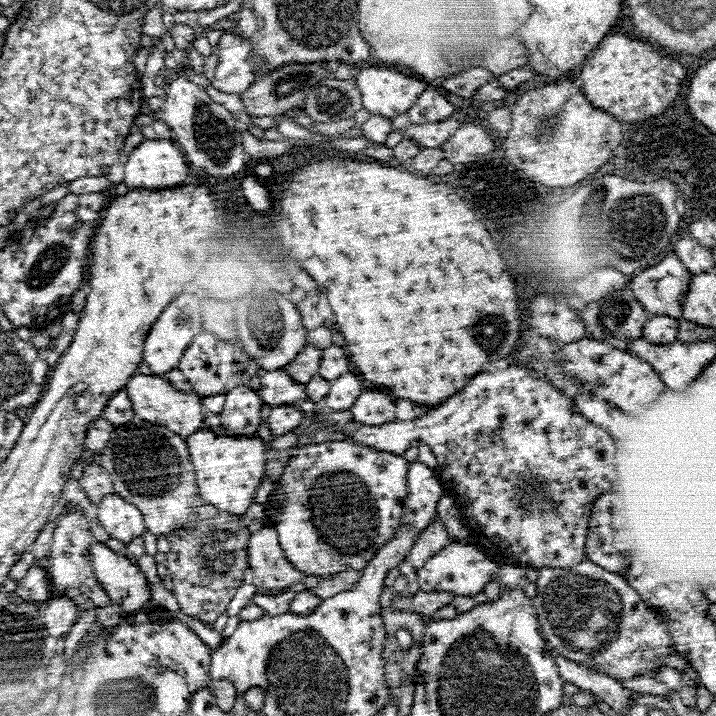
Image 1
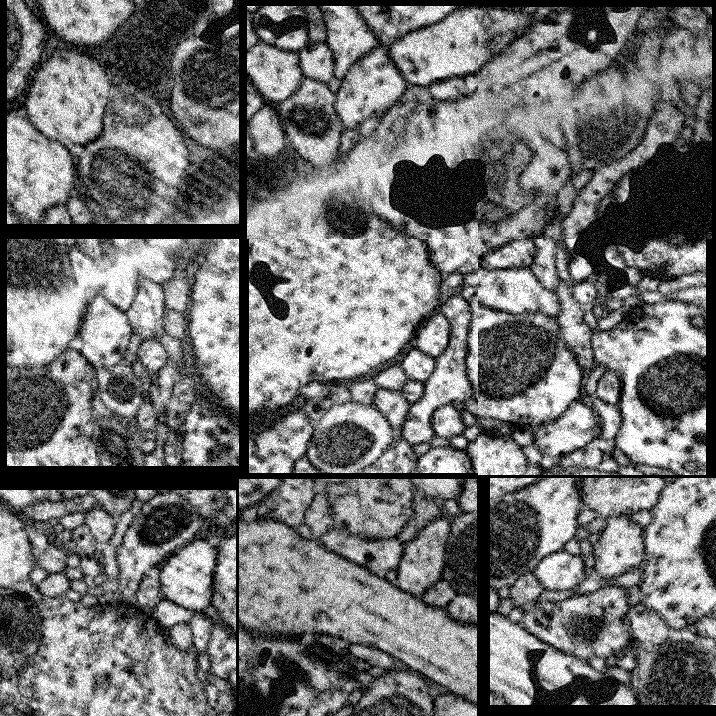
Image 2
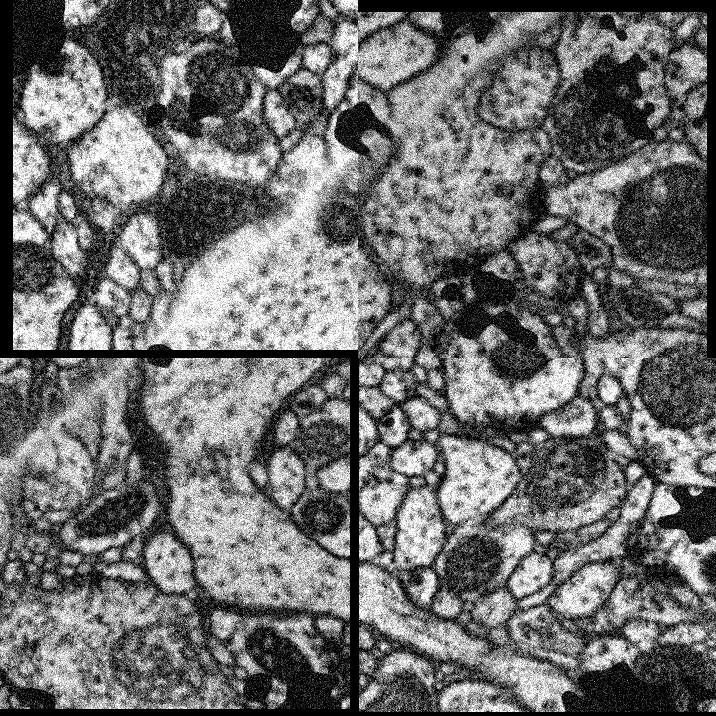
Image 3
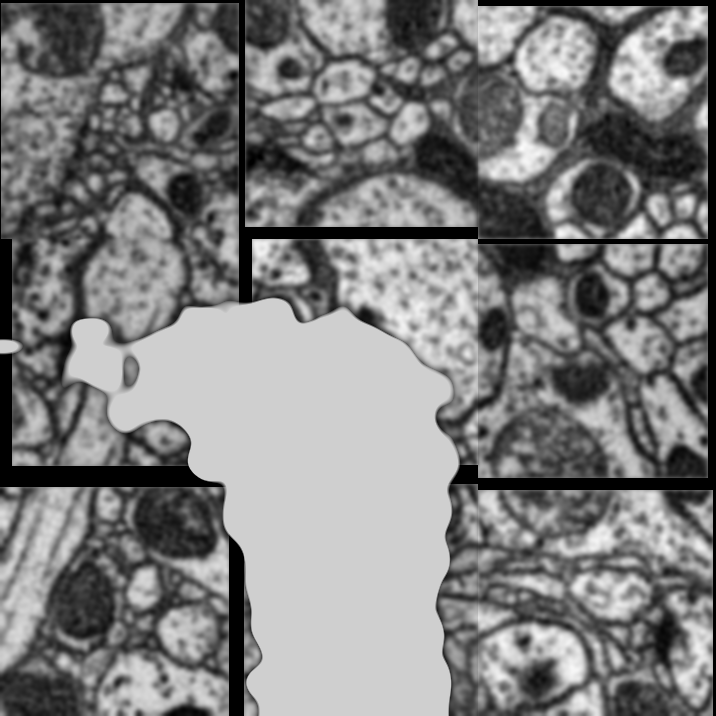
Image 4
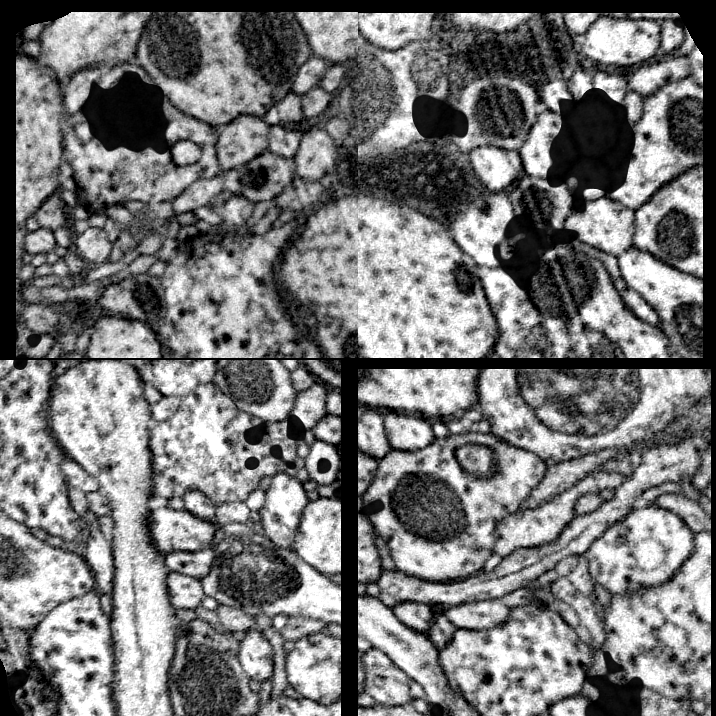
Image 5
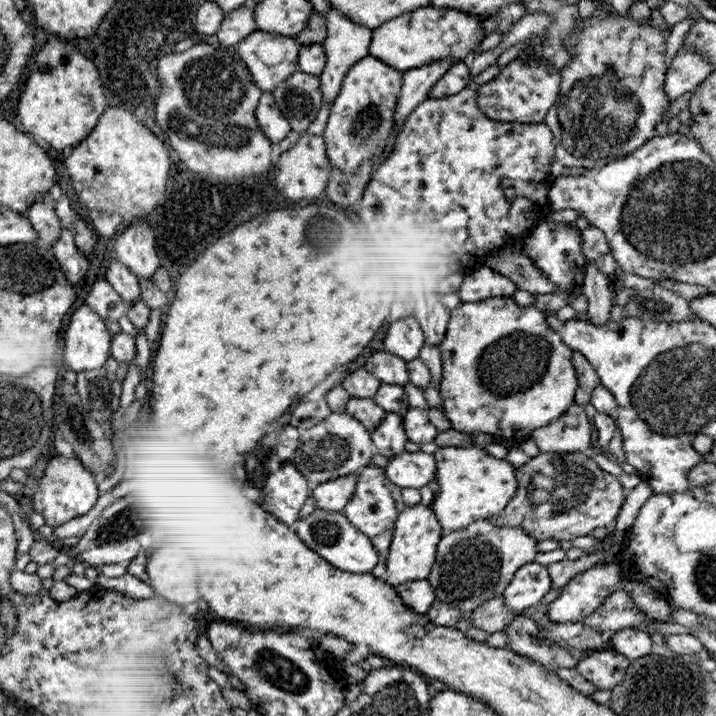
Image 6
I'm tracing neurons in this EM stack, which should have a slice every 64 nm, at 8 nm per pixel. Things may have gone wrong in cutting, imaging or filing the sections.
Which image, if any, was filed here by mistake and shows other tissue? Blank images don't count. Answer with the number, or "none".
none

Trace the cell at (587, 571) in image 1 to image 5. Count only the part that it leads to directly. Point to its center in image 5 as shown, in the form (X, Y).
(672, 462)

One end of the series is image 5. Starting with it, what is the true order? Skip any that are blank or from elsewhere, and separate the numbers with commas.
5, 4, 2, 1, 6, 3

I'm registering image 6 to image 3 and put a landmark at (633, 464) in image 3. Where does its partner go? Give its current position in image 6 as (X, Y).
(625, 475)

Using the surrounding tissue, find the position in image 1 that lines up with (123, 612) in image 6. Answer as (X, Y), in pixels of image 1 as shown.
(117, 109)

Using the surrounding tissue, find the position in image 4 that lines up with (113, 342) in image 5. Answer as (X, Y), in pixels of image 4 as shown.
(136, 222)

